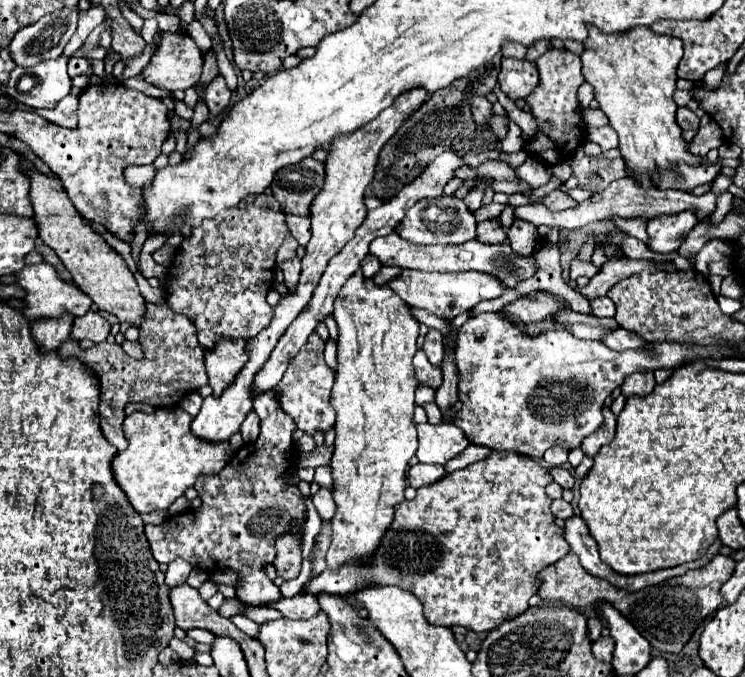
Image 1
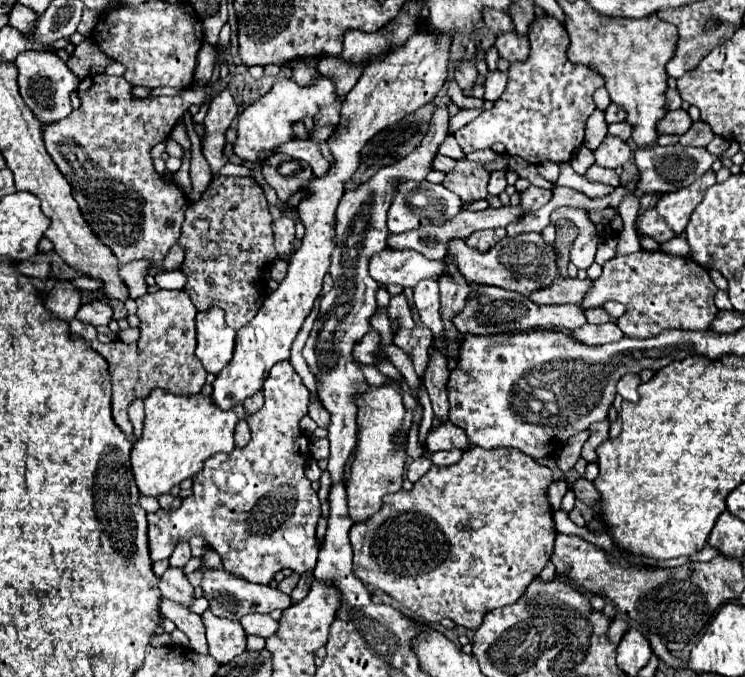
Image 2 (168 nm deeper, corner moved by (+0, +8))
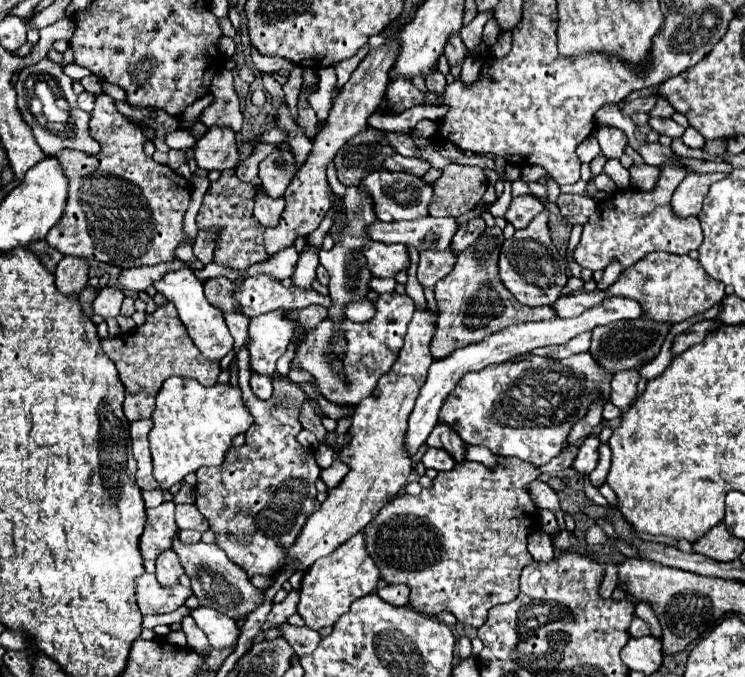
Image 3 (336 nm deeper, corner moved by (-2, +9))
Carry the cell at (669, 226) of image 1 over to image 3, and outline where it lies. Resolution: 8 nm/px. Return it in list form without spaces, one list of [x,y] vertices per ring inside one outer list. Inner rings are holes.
[[[688,173],[672,197],[674,213],[680,217],[698,215],[702,211],[702,201],[704,201],[710,185],[724,179],[726,175],[728,173],[710,173],[710,175]]]

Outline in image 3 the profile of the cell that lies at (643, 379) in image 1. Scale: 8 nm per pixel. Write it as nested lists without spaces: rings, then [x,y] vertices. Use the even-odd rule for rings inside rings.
[[[630,369],[630,371],[620,371],[618,375],[612,377],[612,391],[610,391],[610,397],[608,401],[614,403],[620,411],[626,411],[636,395],[636,385],[638,385],[638,371],[636,369]]]

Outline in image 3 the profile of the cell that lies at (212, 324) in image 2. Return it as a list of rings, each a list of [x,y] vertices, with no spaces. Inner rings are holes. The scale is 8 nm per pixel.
[[[182,267],[182,269],[176,269],[176,271],[168,271],[162,279],[154,281],[152,283],[154,289],[158,293],[162,293],[178,311],[180,315],[180,321],[184,323],[184,327],[188,329],[188,335],[192,337],[194,345],[200,349],[200,353],[206,357],[206,359],[224,359],[232,347],[234,347],[234,339],[224,323],[224,317],[222,317],[222,311],[214,305],[208,303],[206,295],[204,295],[204,287],[202,287],[202,281],[194,275],[192,269],[188,267]]]

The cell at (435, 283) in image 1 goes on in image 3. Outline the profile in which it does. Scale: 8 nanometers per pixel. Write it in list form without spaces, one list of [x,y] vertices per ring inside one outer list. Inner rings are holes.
[[[378,241],[366,243],[366,261],[374,277],[394,277],[400,269],[410,265],[408,249],[404,245],[386,245]]]

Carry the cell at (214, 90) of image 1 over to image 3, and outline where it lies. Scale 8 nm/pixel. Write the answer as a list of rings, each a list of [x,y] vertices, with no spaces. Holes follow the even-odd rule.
[[[210,127],[208,133],[198,139],[194,147],[194,159],[196,165],[204,171],[234,169],[240,159],[234,141],[234,131]]]

